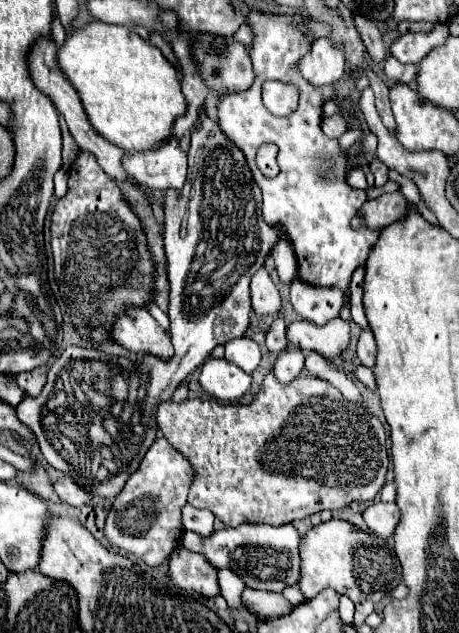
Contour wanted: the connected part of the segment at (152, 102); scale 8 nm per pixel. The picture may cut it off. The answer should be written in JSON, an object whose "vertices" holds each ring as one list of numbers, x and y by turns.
{"vertices":[[93,22,83,30,71,32,59,50,59,66,63,68,71,84,77,88,89,122,95,126,95,130,127,152,159,148,163,142,173,138,175,120,179,116,185,116,187,112,187,100,181,92,181,82,177,78,175,66,171,66,171,62,161,56,159,48,143,40,135,32,135,28]]}

